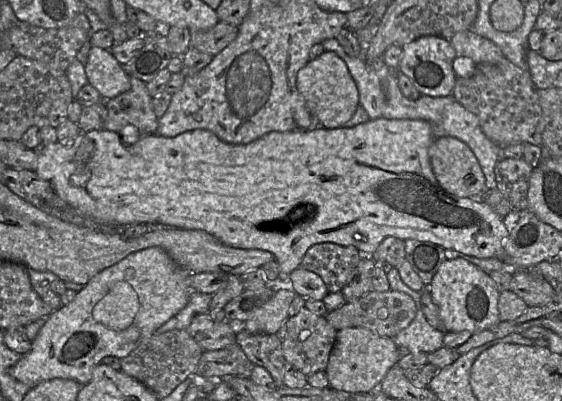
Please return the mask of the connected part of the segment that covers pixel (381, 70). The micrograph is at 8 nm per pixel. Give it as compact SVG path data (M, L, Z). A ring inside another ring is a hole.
M336 38L327 39L321 44L326 51L335 52L346 63L358 89L359 105L365 109L369 119L384 118L428 121L432 126L435 139L442 136L451 136L467 144L482 168L486 188L492 190L497 187L495 167L502 158L502 148L487 138L477 116L456 101L453 95L446 97L421 95L417 100L410 100L403 95L398 85L397 71L394 71L398 69L390 68L384 63L382 58L378 58L373 63L367 63L365 58L351 57L346 54Z

